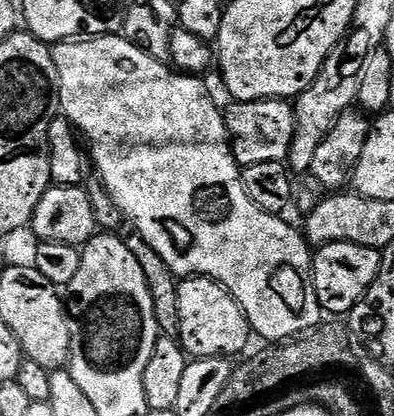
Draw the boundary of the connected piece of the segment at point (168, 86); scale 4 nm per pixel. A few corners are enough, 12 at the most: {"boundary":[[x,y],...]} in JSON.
{"boundary":[[121,34],[53,45],[105,195],[266,342],[323,323],[220,104]]}

